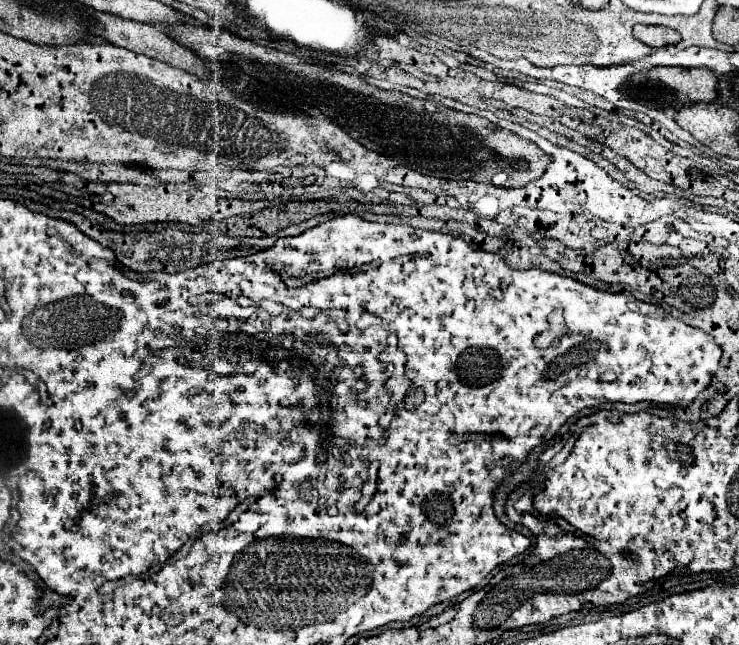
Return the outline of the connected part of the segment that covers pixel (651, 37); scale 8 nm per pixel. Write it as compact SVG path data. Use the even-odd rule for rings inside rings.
M634 25L634 37L650 47L666 47L680 43L680 33L662 25Z

